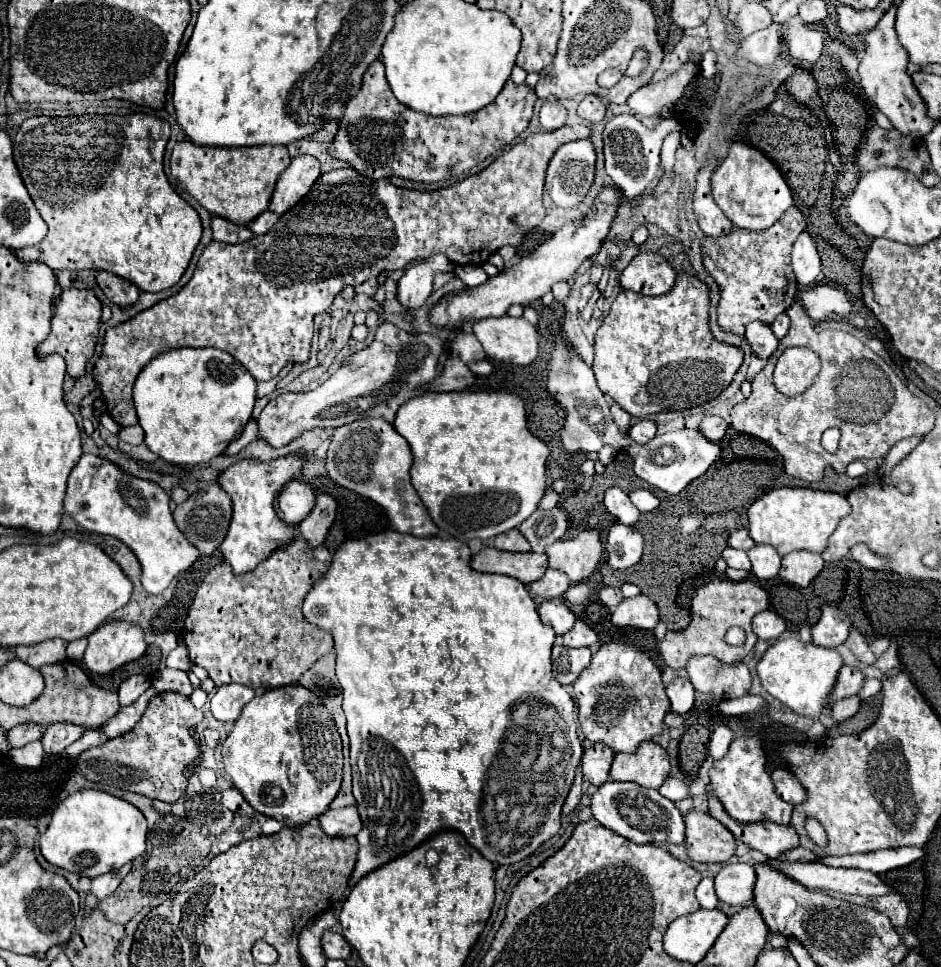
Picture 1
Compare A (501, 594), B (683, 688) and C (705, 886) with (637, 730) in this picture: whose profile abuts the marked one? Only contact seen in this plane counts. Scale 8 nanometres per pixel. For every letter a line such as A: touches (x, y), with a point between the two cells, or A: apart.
A: touches (577, 719)
B: touches (667, 698)
C: apart

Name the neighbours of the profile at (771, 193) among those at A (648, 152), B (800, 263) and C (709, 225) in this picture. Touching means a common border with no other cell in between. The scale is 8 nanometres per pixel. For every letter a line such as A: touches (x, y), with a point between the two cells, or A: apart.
A: apart
B: apart
C: touches (717, 202)

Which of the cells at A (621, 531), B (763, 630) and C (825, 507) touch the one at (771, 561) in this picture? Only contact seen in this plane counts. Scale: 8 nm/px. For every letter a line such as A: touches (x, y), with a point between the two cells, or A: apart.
A: apart
B: apart
C: touches (771, 546)

